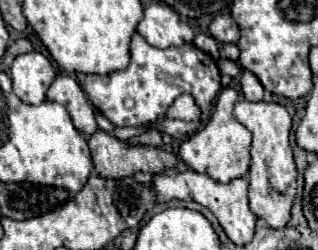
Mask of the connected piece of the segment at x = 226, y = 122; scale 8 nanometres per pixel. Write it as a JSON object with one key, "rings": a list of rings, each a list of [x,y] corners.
{"rings":[[[222,88],[210,122],[200,132],[194,132],[192,136],[188,136],[180,144],[180,150],[178,150],[180,158],[186,162],[188,168],[192,168],[194,172],[200,172],[200,174],[208,174],[212,180],[222,182],[222,184],[244,176],[250,166],[252,134],[232,114],[236,100],[238,100],[238,92],[234,88]]]}

